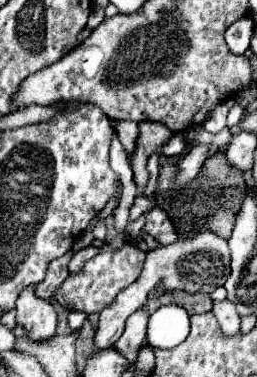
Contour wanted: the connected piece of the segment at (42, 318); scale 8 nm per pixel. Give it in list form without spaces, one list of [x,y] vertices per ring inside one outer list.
[[[34,285],[26,287],[16,301],[16,325],[26,331],[26,339],[32,343],[46,343],[56,335],[56,311],[34,295]]]

